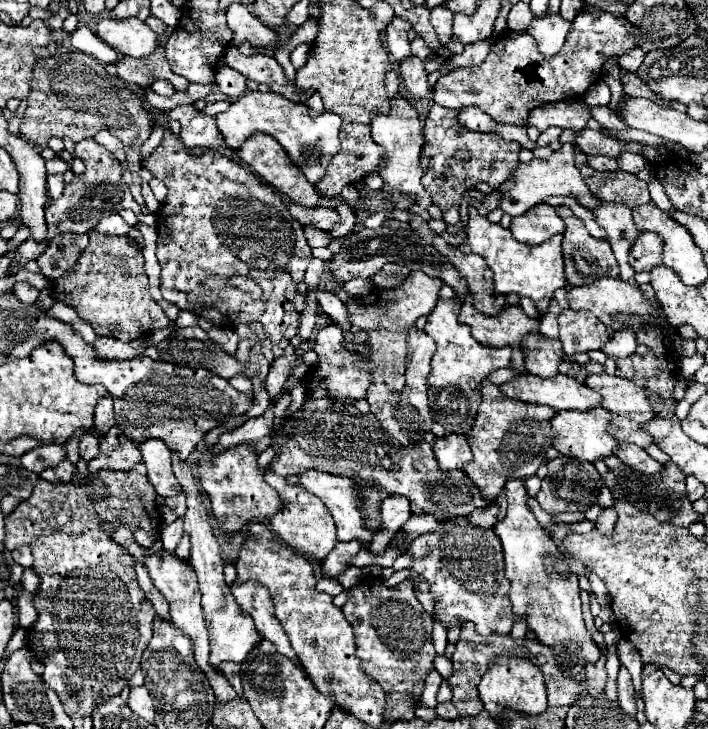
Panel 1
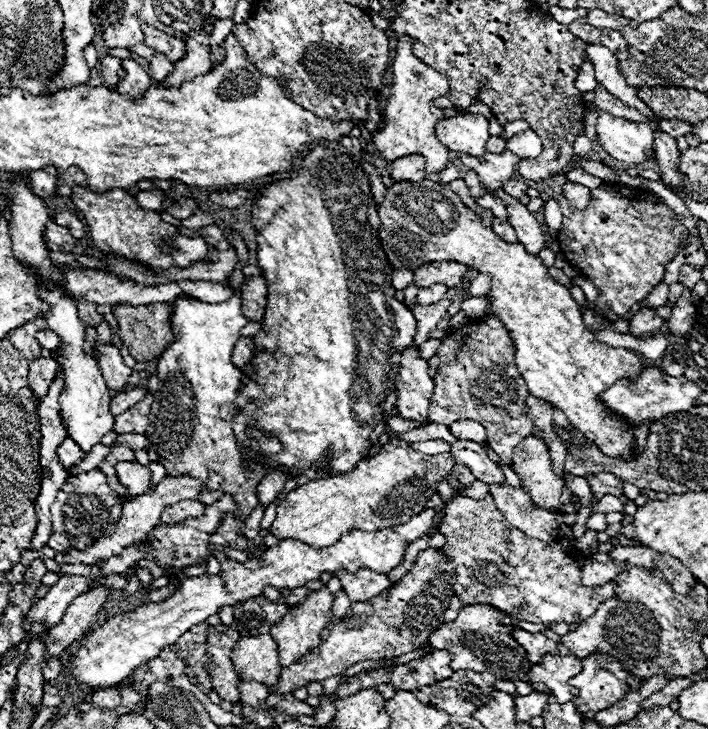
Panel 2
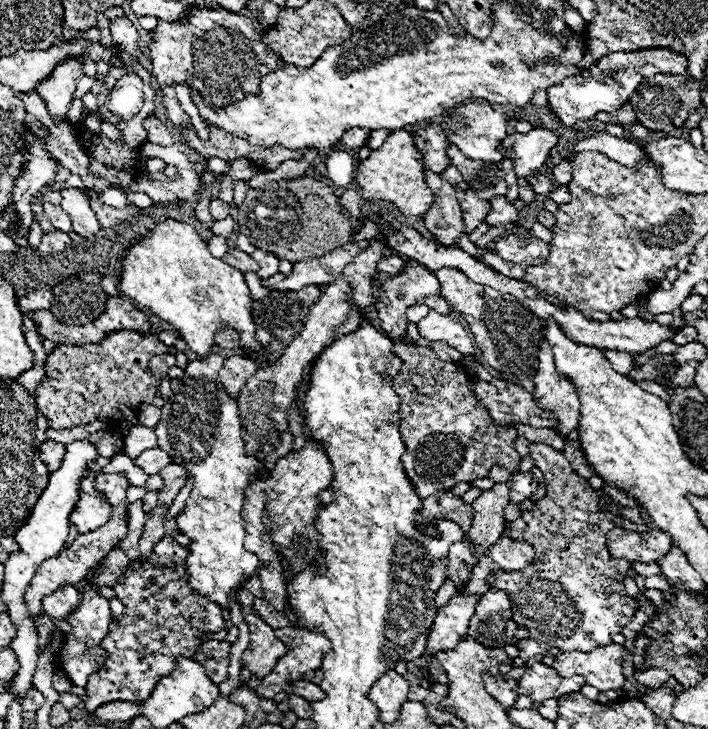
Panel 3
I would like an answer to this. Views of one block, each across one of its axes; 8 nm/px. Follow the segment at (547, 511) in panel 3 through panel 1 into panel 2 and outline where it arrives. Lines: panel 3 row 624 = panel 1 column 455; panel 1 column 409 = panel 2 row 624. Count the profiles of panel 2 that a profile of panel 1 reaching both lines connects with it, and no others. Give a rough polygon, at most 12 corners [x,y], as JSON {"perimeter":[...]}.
{"perimeter":[[458,496],[438,532],[462,604],[580,624],[614,582]]}

